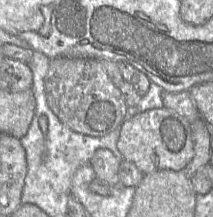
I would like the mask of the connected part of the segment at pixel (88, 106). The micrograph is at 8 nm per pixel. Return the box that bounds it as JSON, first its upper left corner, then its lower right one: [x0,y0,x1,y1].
[45,59,129,136]

